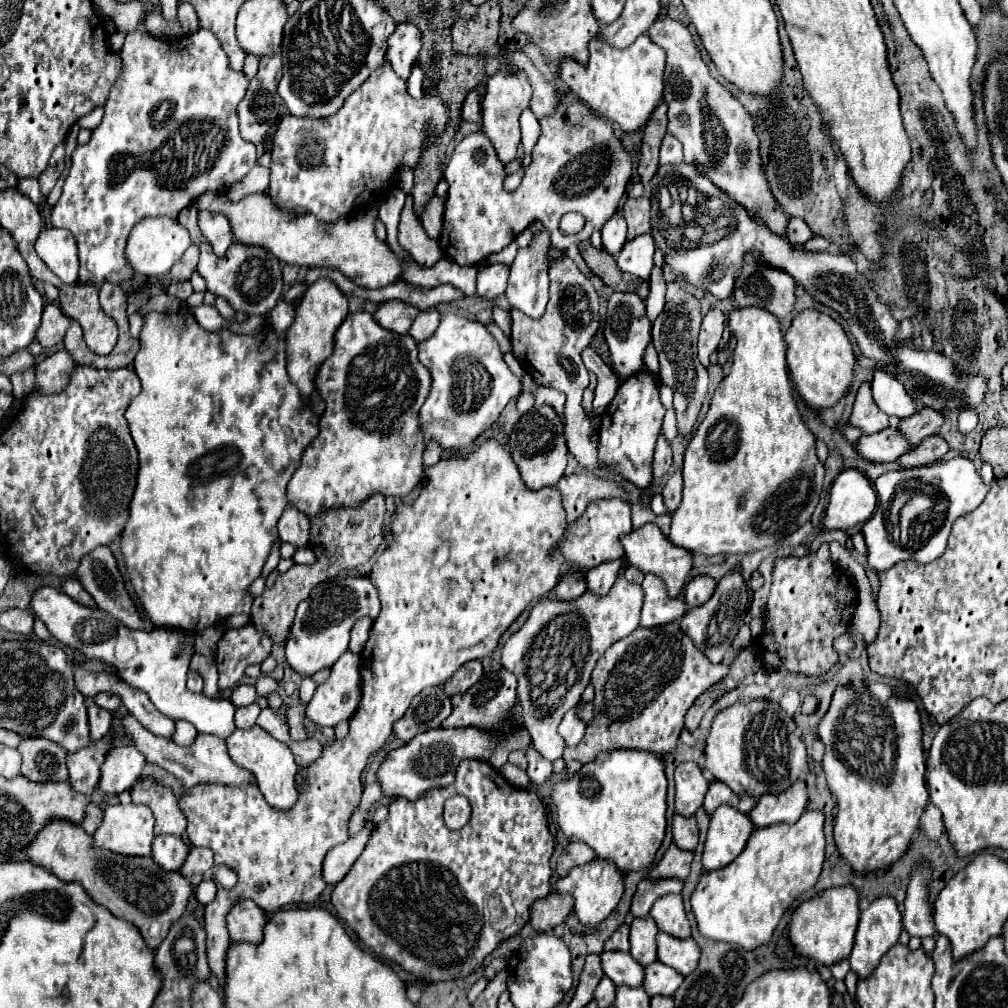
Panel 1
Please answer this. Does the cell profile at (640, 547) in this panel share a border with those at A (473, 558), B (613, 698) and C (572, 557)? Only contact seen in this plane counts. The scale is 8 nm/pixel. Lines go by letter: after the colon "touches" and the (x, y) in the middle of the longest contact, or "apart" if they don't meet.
A: apart
B: apart
C: touches (621, 542)

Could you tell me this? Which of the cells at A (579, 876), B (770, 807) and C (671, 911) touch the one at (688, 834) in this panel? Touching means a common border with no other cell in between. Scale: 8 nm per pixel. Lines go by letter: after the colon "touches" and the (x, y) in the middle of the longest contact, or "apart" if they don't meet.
A: apart
B: apart
C: apart

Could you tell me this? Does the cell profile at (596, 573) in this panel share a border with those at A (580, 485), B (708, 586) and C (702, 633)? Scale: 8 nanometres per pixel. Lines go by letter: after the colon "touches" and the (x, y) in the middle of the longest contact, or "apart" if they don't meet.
A: apart
B: apart
C: apart

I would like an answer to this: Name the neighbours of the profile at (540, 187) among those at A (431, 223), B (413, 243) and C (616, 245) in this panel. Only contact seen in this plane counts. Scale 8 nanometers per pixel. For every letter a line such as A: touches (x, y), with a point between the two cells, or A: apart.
A: touches (442, 219)
B: touches (441, 247)
C: touches (609, 219)

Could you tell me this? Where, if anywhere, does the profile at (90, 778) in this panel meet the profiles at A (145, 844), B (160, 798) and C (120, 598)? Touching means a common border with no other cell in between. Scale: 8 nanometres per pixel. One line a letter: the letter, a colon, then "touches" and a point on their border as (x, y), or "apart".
A: apart
B: apart
C: apart

